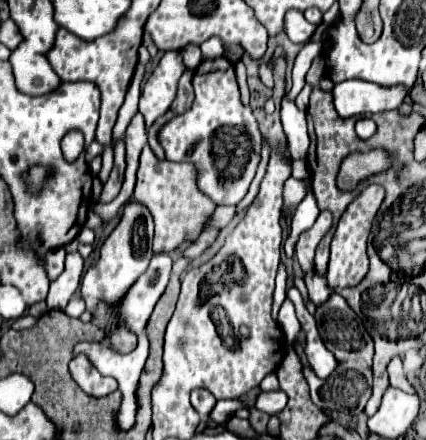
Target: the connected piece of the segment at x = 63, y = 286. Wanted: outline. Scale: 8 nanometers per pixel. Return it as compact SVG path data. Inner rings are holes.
M78 252L66 256L66 268L60 278L50 282L50 292L46 298L48 310L64 310L76 288L80 286L80 276L82 276L82 266L84 260Z

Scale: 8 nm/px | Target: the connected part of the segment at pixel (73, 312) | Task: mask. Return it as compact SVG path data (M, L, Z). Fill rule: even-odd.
M72 298L70 304L68 304L68 308L66 308L66 314L68 314L70 318L80 318L84 310L86 310L84 300L82 300L82 298Z

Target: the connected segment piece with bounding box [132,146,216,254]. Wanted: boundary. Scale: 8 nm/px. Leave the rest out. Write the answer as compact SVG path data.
M150 146L142 150L140 156L140 168L138 168L138 180L134 188L134 200L148 206L148 210L154 216L156 232L154 232L154 252L172 252L182 242L196 240L202 226L206 224L208 216L216 208L216 204L198 190L196 186L196 170L192 164L182 162L170 162L170 160L158 160Z

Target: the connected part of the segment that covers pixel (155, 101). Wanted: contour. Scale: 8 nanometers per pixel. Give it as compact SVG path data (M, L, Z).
M164 52L162 60L154 68L152 76L146 80L146 84L142 88L142 96L140 96L138 110L144 114L146 126L150 126L158 116L162 116L170 108L170 104L176 96L178 80L184 70L186 70L186 66L182 62L180 52Z

